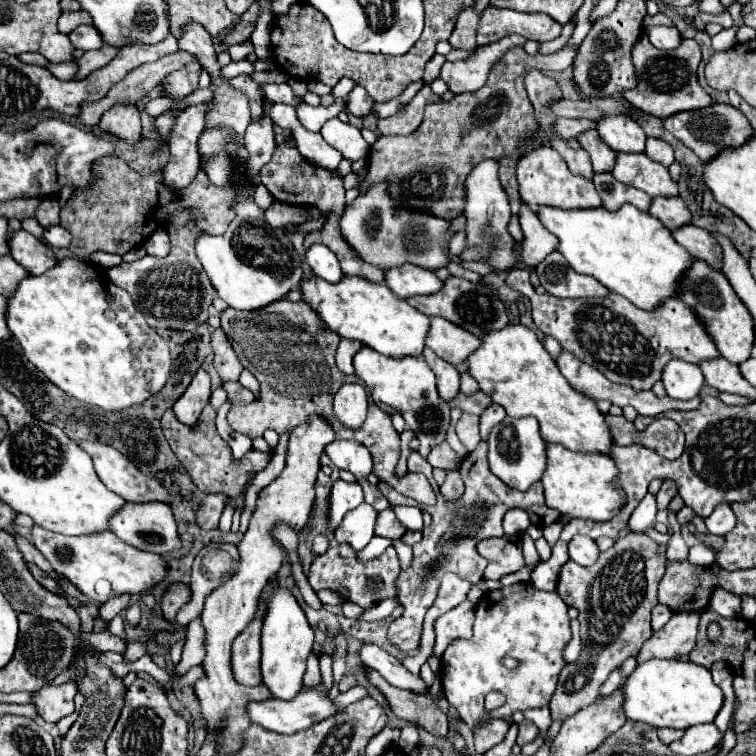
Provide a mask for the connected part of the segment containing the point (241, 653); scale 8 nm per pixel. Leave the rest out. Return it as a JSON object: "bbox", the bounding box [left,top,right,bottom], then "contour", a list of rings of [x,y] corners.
{"bbox":[232,612,260,686],"contour":[[[260,612],[250,622],[250,626],[234,640],[232,646],[232,672],[236,682],[242,686],[260,686]]]}

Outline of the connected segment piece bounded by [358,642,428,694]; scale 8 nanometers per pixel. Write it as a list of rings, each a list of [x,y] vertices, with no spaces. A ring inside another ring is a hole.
[[[362,644],[360,648],[360,660],[364,666],[374,668],[386,682],[390,682],[396,688],[404,688],[404,690],[414,690],[418,694],[426,694],[428,688],[422,682],[420,676],[412,676],[400,660],[396,660],[394,656],[390,656],[386,650],[378,648],[376,644]]]

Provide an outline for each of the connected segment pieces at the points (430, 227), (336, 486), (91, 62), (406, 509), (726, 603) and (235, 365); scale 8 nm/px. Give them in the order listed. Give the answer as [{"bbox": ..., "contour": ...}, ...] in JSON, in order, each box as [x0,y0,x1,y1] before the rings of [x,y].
[{"bbox":[340,184,448,270],"contour":[[[376,184],[366,194],[358,196],[352,204],[346,206],[346,212],[340,220],[344,240],[370,264],[378,268],[392,268],[404,262],[412,262],[416,266],[436,270],[448,264],[448,256],[442,252],[448,246],[448,220],[434,218],[428,214],[418,214],[410,210],[398,210],[398,206],[390,200],[386,186]]]},{"bbox":[326,480,364,530],"contour":[[[336,480],[330,488],[330,498],[328,498],[328,518],[326,524],[330,530],[336,530],[342,522],[342,518],[358,508],[364,502],[364,492],[360,482],[344,482]]]},{"bbox":[76,44,118,78],"contour":[[[104,44],[102,48],[98,48],[98,50],[84,52],[84,56],[80,56],[80,60],[78,60],[80,70],[78,70],[76,78],[84,78],[84,76],[88,76],[92,70],[106,66],[116,54],[118,54],[118,50],[114,50],[114,46],[106,46],[106,44]]]},{"bbox":[390,506,422,530],"contour":[[[390,506],[406,530],[422,530],[422,512],[414,506]]]},{"bbox":[706,586,740,618],"contour":[[[718,586],[718,588],[714,588],[714,594],[710,594],[710,602],[706,608],[714,610],[720,616],[734,618],[734,616],[740,616],[740,598]]]},{"bbox":[212,328,242,380],"contour":[[[218,328],[212,332],[212,348],[214,348],[214,368],[222,380],[238,380],[242,372],[242,364],[236,358],[226,334]]]}]

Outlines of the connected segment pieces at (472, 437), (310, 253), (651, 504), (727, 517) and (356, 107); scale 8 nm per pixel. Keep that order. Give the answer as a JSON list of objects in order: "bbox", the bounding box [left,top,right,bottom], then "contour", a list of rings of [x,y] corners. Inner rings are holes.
[{"bbox":[456,414,480,450],"contour":[[[462,414],[458,424],[456,424],[456,434],[460,438],[460,442],[464,444],[466,450],[474,450],[480,442],[480,434],[478,434],[478,416],[470,416],[470,414]]]},{"bbox":[306,244,342,282],"contour":[[[312,244],[306,250],[306,264],[312,268],[316,276],[324,278],[326,282],[338,282],[342,278],[338,258],[324,244]]]},{"bbox":[628,494,656,532],"contour":[[[646,494],[644,500],[636,506],[634,514],[628,520],[628,528],[632,532],[646,532],[654,528],[654,518],[656,518],[656,498],[652,494]]]},{"bbox":[704,504,736,536],"contour":[[[730,504],[716,506],[716,510],[704,522],[708,532],[716,536],[726,536],[736,526],[736,518],[734,518],[734,512],[730,510]]]},{"bbox":[346,86,374,116],"contour":[[[354,86],[352,88],[352,92],[346,96],[346,100],[348,100],[348,104],[346,104],[346,108],[354,114],[354,116],[366,116],[366,114],[372,114],[372,104],[374,104],[374,100],[370,98],[370,94],[366,94],[366,88],[364,86]]]}]

